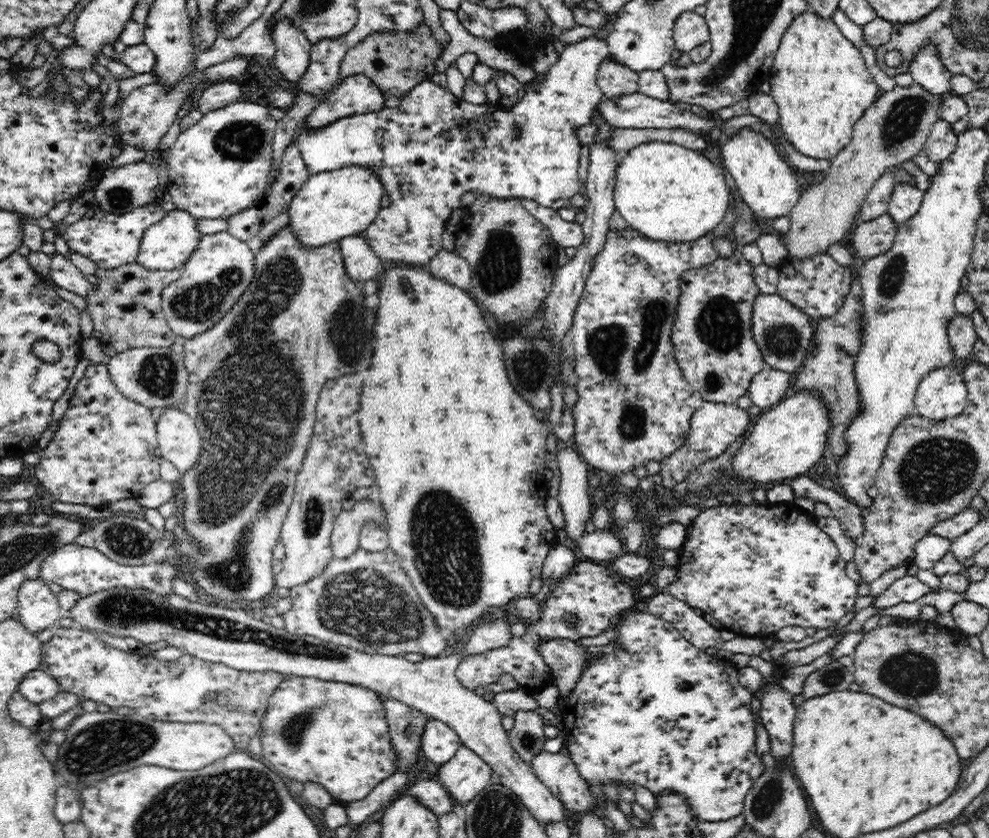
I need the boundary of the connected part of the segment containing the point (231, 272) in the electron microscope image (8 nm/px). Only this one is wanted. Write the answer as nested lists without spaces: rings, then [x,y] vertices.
[[[230,232],[201,236],[198,247],[181,268],[181,277],[171,282],[162,294],[162,308],[172,332],[185,341],[217,325],[250,286],[255,266],[255,255],[248,244]]]

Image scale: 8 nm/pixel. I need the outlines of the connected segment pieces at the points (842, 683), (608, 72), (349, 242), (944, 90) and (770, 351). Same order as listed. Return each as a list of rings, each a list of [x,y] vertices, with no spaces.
[[[833,661],[810,674],[803,686],[804,698],[814,698],[823,694],[855,688],[854,669]]]
[[[606,58],[599,66],[596,84],[606,99],[638,93],[639,73]]]
[[[364,236],[345,237],[339,241],[345,272],[360,288],[362,283],[376,279],[385,270],[385,264],[371,250]]]
[[[926,45],[911,61],[909,72],[915,83],[930,95],[949,96],[953,74],[942,65],[934,45]]]
[[[778,294],[756,296],[752,308],[752,335],[767,368],[793,373],[804,363],[808,342],[813,338],[810,317]]]

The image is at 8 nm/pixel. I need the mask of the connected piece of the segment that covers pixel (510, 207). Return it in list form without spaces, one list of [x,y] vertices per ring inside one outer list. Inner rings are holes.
[[[482,192],[477,193],[474,204],[468,207],[468,214],[463,216],[458,226],[454,250],[470,263],[472,276],[468,292],[478,303],[478,307],[489,311],[500,323],[510,323],[520,318],[530,318],[532,312],[549,296],[552,278],[559,268],[555,261],[557,248],[548,226],[532,216],[522,206],[520,199],[496,198]]]

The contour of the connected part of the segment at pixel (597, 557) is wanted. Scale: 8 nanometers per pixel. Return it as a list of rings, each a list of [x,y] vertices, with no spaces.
[[[596,530],[584,533],[579,540],[579,549],[588,561],[611,561],[622,550],[623,541],[612,530]]]

